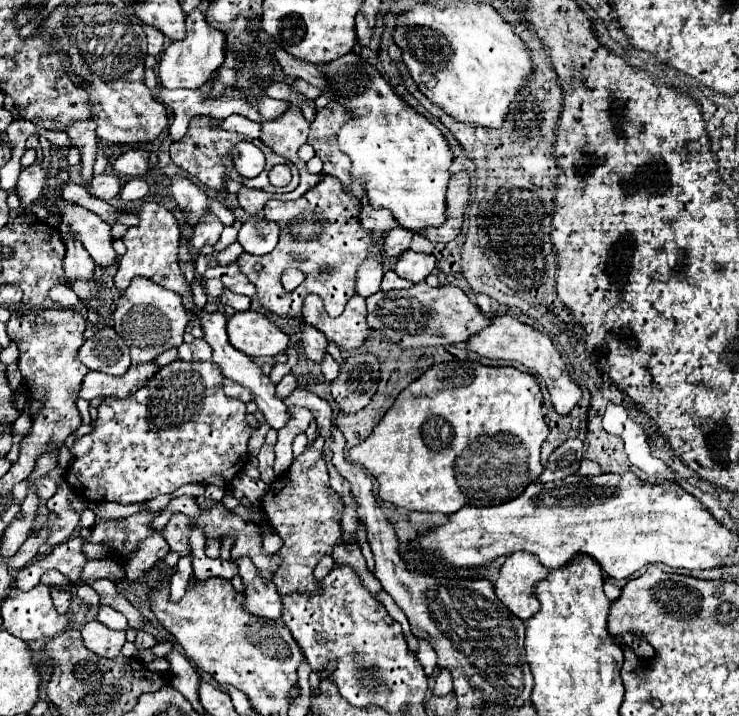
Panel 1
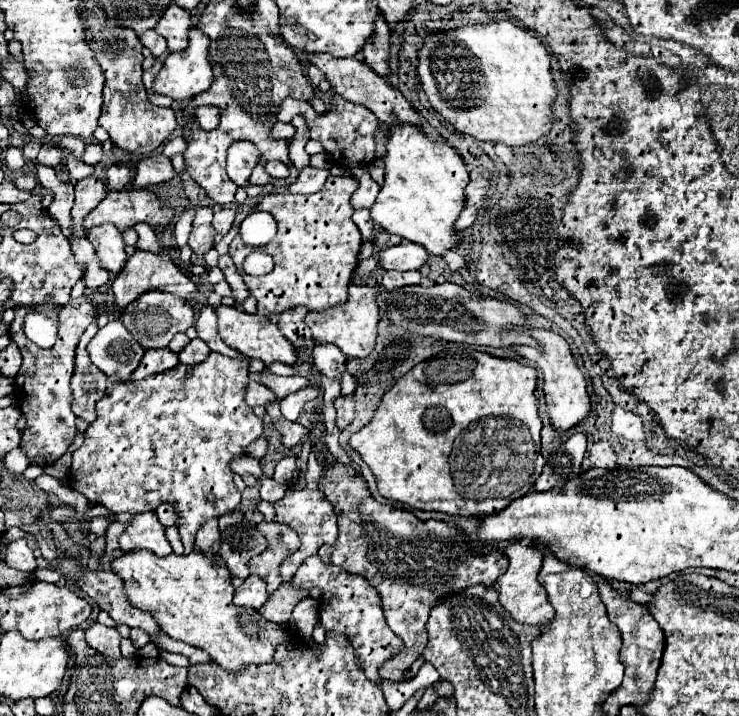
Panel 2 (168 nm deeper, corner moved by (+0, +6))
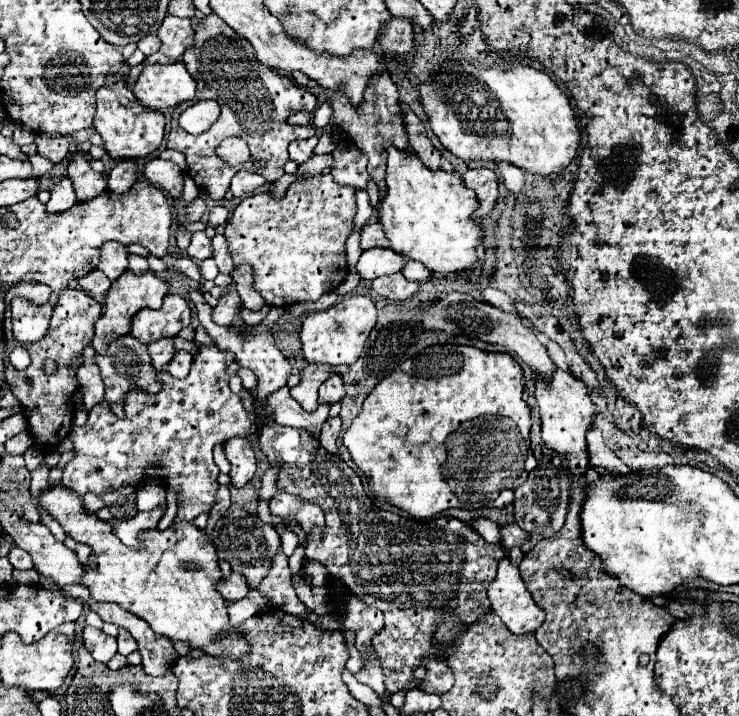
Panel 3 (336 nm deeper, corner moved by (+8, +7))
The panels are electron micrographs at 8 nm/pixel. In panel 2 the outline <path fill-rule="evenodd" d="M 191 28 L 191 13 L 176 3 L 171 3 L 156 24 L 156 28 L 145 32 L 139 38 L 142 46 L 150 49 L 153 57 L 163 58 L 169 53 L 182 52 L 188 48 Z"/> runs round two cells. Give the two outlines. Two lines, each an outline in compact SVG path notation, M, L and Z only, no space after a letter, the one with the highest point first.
M171 3L156 24L156 32L167 42L167 54L182 52L189 45L189 29L193 28L192 15L186 9Z
M151 29L139 36L142 46L147 47L155 58L163 58L167 55L167 42L155 29Z

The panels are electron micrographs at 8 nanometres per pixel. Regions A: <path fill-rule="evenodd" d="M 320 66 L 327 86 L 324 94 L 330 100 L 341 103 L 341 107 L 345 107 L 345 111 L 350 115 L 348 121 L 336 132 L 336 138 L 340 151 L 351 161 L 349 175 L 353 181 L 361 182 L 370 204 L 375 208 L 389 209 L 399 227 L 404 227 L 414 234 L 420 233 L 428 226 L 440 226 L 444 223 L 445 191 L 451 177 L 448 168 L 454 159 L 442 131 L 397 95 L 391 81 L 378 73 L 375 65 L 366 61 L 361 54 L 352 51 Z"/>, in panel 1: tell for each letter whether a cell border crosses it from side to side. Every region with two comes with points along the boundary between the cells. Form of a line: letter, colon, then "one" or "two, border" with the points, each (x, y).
A: one

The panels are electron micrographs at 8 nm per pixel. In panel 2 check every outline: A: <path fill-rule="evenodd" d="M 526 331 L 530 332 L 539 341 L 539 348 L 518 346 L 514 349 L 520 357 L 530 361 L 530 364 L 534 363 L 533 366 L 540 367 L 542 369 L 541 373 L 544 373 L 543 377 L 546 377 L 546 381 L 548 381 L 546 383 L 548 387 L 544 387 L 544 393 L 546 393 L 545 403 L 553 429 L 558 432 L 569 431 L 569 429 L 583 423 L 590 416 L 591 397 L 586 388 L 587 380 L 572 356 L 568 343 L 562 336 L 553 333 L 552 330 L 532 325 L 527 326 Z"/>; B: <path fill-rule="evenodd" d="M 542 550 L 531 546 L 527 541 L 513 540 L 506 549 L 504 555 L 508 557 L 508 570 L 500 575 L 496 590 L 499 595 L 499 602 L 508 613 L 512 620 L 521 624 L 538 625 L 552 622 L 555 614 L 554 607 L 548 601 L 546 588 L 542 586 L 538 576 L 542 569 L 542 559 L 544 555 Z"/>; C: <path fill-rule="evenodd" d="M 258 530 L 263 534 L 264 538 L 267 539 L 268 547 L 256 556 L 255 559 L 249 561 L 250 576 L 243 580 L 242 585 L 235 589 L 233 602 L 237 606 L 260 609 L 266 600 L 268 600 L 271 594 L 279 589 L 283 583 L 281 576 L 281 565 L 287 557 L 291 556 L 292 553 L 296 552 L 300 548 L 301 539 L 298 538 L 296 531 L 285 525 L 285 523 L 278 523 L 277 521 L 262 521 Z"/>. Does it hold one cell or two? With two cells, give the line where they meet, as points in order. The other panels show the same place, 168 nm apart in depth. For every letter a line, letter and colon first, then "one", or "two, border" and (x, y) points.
A: one
B: one
C: two, border (251, 574), (255, 573), (262, 579), (266, 590), (270, 594)

